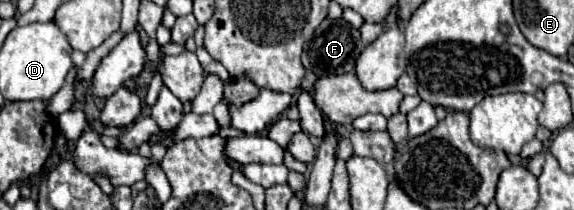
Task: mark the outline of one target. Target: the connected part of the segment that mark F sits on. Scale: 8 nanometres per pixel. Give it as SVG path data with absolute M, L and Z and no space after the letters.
M326 18L318 30L314 32L312 40L308 40L304 44L304 52L302 52L302 64L306 70L312 70L316 76L330 76L330 74L346 74L346 72L354 72L354 64L356 58L360 56L364 44L360 40L360 32L350 26L344 18L332 20Z

